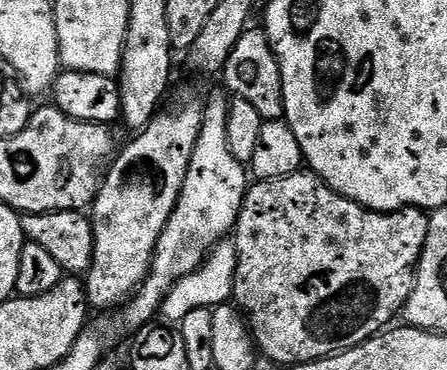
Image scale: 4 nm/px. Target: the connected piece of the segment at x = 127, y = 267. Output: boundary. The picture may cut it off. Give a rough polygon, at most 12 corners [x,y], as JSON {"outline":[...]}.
{"outline":[[182,96],[107,167],[84,276],[98,314],[141,288],[202,125]]}

